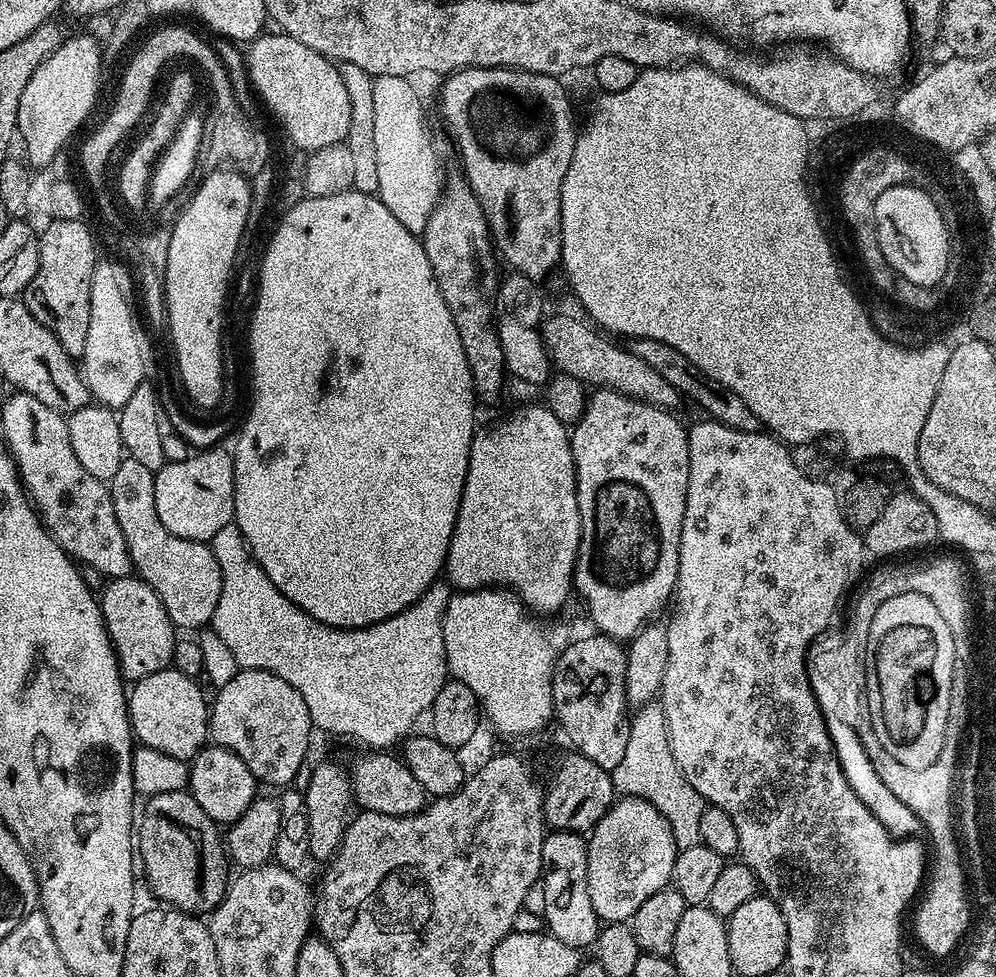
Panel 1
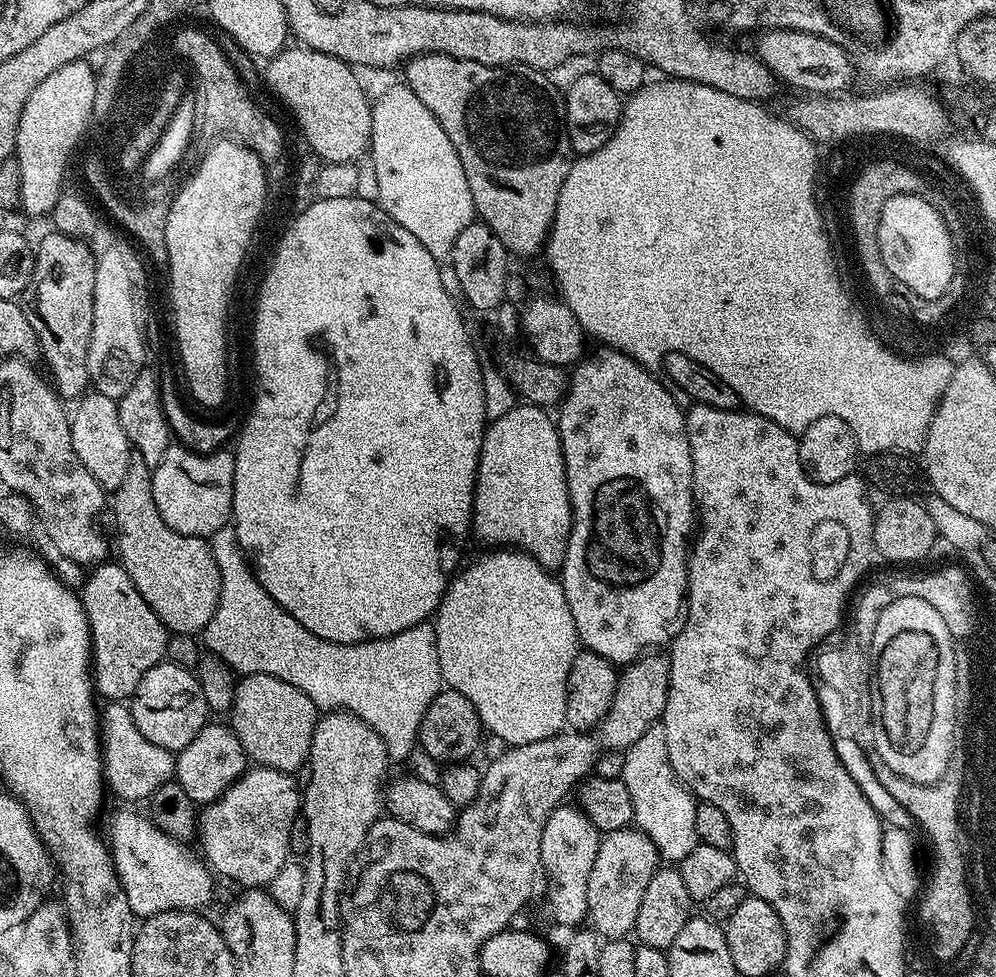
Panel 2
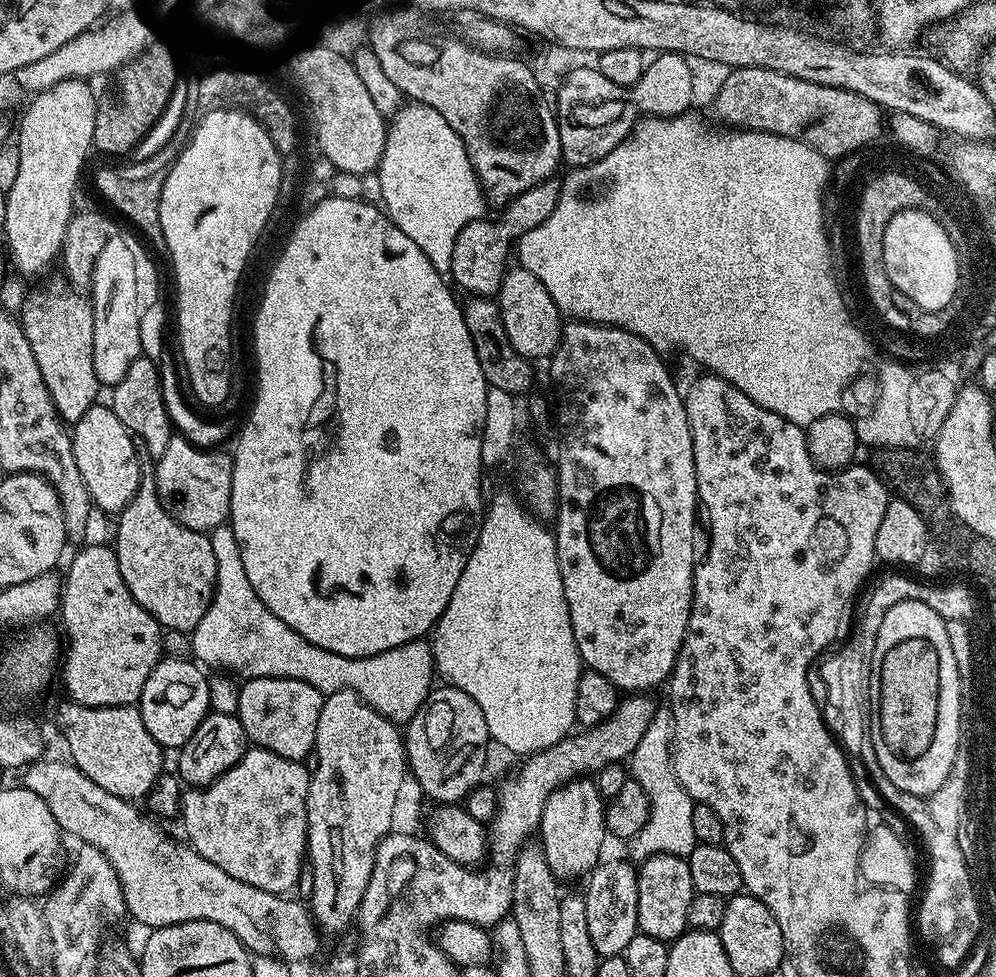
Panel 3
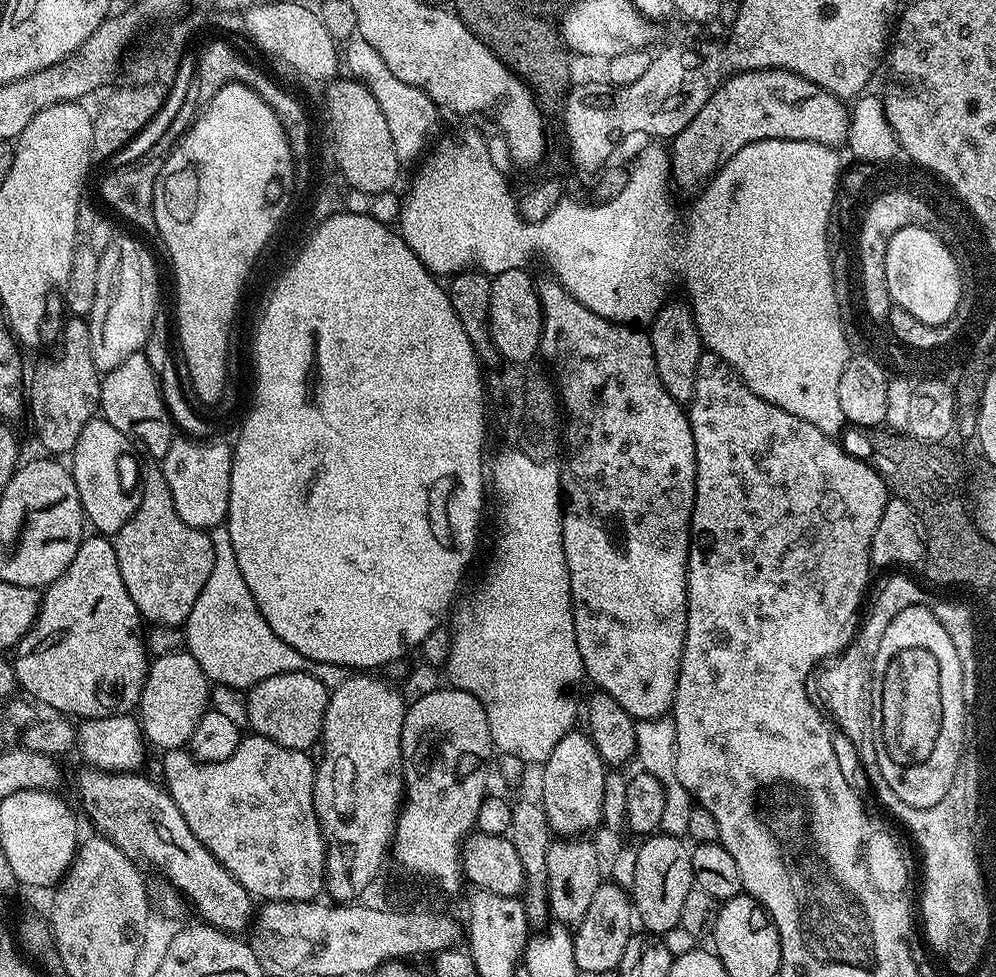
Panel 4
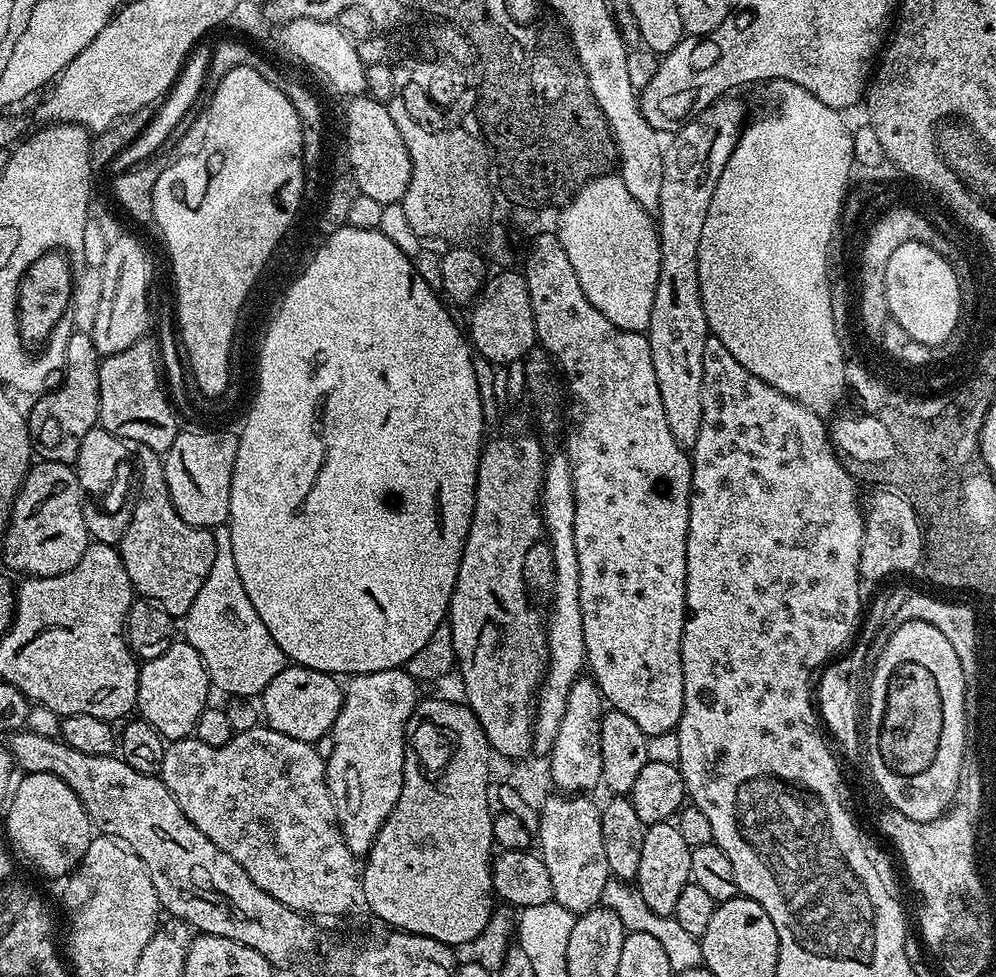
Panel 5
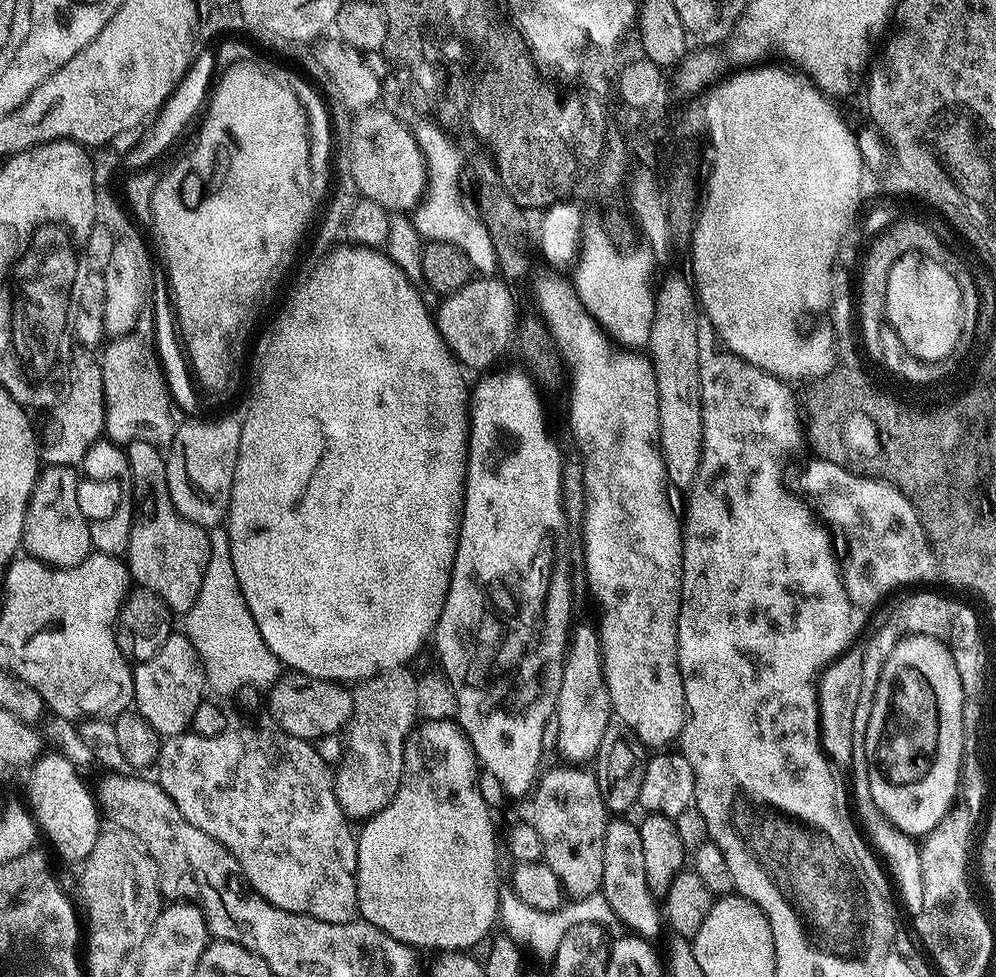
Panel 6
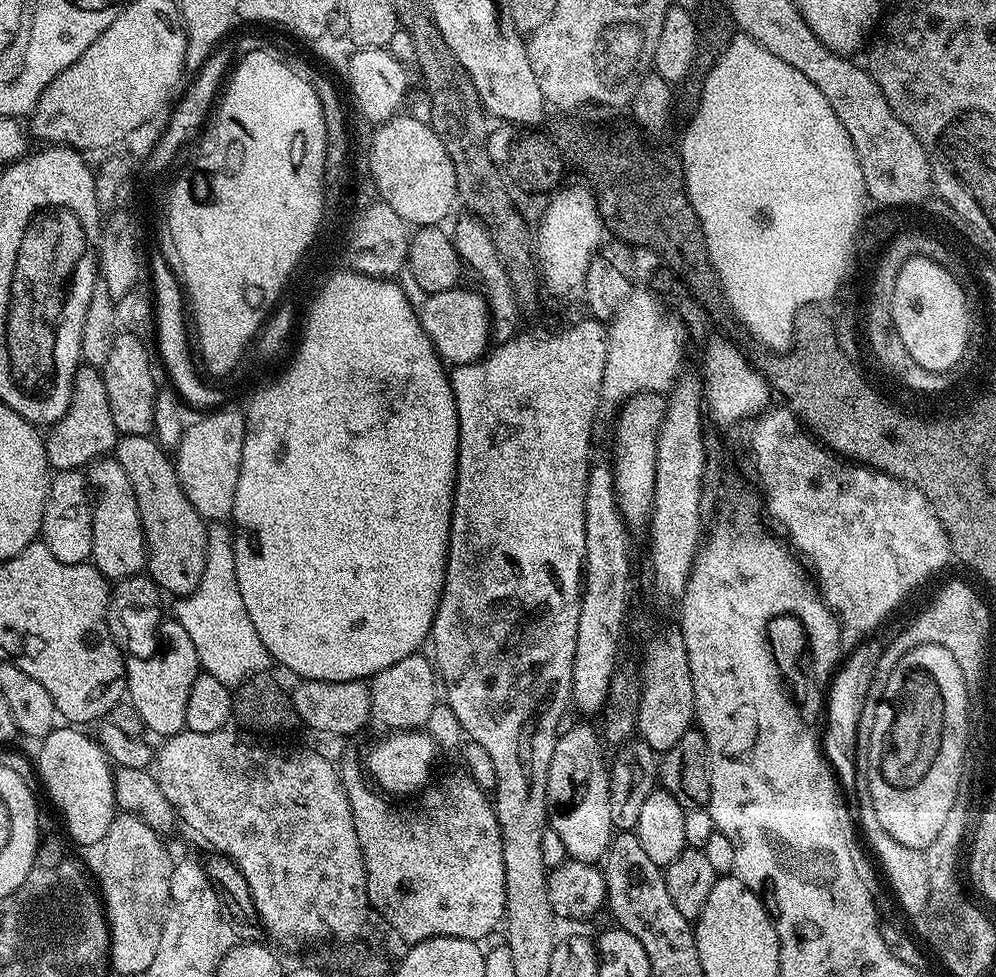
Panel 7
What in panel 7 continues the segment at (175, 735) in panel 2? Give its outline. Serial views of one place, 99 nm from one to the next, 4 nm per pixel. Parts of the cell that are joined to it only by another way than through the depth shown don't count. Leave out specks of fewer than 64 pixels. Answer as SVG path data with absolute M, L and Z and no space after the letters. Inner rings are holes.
M168 618L161 623L160 639L162 641L159 649L150 658L131 658L126 664L126 696L130 703L134 706L134 710L138 710L138 714L142 714L142 722L145 729L149 733L157 732L160 738L167 738L185 731L184 723L186 722L186 702L190 702L190 686L194 686L194 678L198 678L202 671L200 667L200 659L198 658L198 650L194 650L194 642L190 642L190 634L186 634L186 629L183 628L174 618Z

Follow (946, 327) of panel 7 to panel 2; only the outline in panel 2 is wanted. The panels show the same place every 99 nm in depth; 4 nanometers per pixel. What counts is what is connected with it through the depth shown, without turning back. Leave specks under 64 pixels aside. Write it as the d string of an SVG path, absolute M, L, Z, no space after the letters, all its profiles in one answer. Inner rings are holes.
M907 194L904 195L904 199L892 200L892 203L884 209L883 224L878 227L878 246L882 262L886 262L886 270L890 270L893 281L901 289L908 288L926 301L932 299L937 292L943 291L951 275L951 253L943 224L940 224L936 213L932 212L927 204L920 203L920 200L909 199Z

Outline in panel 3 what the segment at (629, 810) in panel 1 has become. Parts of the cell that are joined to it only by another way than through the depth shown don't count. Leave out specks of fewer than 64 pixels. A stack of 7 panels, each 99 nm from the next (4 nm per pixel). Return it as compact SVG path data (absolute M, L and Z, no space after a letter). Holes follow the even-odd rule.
M624 858L607 860L592 869L587 877L588 889L582 892L586 902L586 922L590 926L590 942L594 942L594 950L602 958L623 954L626 946L630 946L630 938L634 938L638 931L637 869Z

